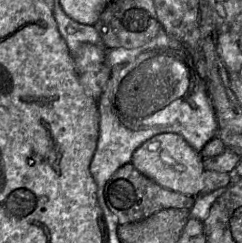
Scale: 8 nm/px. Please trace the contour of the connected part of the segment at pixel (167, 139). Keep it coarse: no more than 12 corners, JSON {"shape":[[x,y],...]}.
{"shape":[[179,134],[153,136],[130,163],[166,189],[200,195],[203,157]]}

